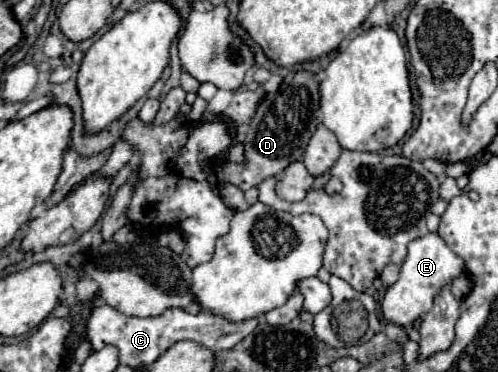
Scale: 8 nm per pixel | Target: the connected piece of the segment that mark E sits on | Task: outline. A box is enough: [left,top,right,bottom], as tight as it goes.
[382,234,464,326]

